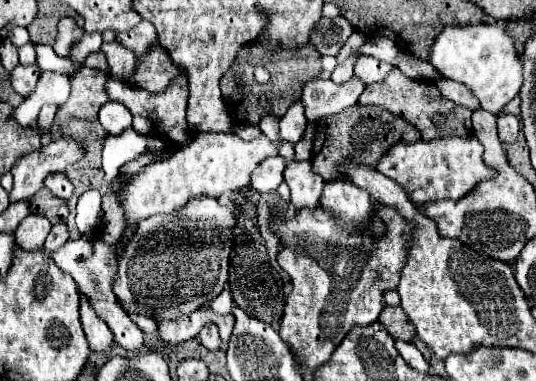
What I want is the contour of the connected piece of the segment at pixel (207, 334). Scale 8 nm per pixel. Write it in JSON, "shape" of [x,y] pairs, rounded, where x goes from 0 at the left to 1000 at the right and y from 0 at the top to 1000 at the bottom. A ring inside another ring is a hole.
{"shape":[[[388,850],[388,856],[381,856],[377,866],[373,866],[373,898],[388,913],[388,919],[403,919],[403,913],[410,913],[410,882],[407,882],[407,861],[403,861],[403,850]]]}

